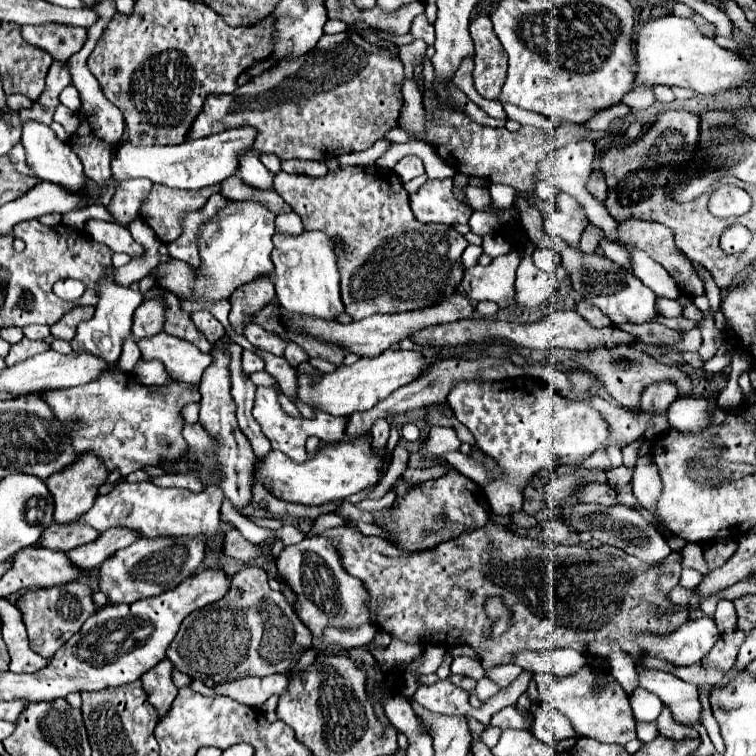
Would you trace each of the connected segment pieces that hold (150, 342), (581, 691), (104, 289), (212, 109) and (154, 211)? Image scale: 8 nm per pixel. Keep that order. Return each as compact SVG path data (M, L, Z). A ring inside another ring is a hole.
M160 331L154 337L144 337L138 341L138 347L144 361L158 359L166 373L182 383L200 383L204 369L212 363L210 353L200 353L196 345L172 337L166 331Z
M586 664L572 675L552 675L538 673L532 677L528 691L534 701L546 701L554 705L562 715L566 715L578 737L590 737L600 743L616 743L626 745L636 739L636 719L632 715L628 695L620 687L620 683L609 673L598 673L592 666ZM597 678L604 678L604 685L593 687Z
M110 279L102 281L100 287L100 301L96 305L96 313L90 321L86 323L80 323L78 329L76 329L76 335L74 339L70 341L72 349L74 351L82 351L82 353L92 353L100 359L104 359L106 363L114 365L122 353L122 343L126 337L130 337L130 329L132 329L132 317L134 317L134 311L138 309L138 305L144 301L144 295L138 293L138 291L132 291L132 289L124 289L124 287L118 287L114 285Z
M344 31L338 35L322 35L318 45L310 49L306 57L298 57L298 61L282 61L278 69L252 77L246 85L238 87L236 93L210 95L202 113L194 119L186 141L210 137L222 129L236 129L238 125L254 125L254 129L258 129L256 149L260 153L276 153L280 159L328 161L344 153L366 151L390 129L398 127L404 79L404 63L400 57L386 53L386 49L378 49L378 45L370 45L358 33Z
M154 185L150 197L142 205L142 219L156 231L156 235L160 237L162 243L170 243L170 241L174 241L182 235L182 217L186 217L192 211L201 209L208 198L216 193L218 193L218 185L196 191L170 189L170 187L164 187L164 185Z

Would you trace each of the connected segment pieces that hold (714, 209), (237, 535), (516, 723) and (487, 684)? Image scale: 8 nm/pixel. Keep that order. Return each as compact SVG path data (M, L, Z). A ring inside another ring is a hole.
M722 185L716 191L712 191L708 199L708 209L714 217L738 217L750 211L752 197L734 185Z
M232 529L226 533L224 553L238 561L254 561L256 557L262 557L262 545L244 539L238 529Z
M504 707L502 711L494 713L490 725L500 729L530 729L530 721L522 717L514 707Z
M484 677L484 679L480 679L478 681L478 685L476 685L476 697L480 699L480 701L488 701L492 695L496 695L500 691L500 685L496 685L494 681L490 681L488 677Z

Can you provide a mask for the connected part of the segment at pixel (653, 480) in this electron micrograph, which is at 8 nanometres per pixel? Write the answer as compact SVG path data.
M640 457L634 475L632 475L632 489L638 501L648 509L654 511L654 505L662 493L662 481L658 475L658 469L650 457Z

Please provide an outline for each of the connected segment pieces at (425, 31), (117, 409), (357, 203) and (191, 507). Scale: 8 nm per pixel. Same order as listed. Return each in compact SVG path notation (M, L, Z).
M424 13L414 19L414 27L410 29L410 33L414 39L422 39L426 45L434 43L434 27L432 27L432 23L428 23Z
M106 369L100 373L98 379L70 387L70 389L58 389L58 391L44 391L42 401L50 405L54 411L54 417L62 421L62 425L70 425L70 439L74 449L82 451L94 451L98 457L102 457L104 465L108 471L114 467L120 469L122 477L130 475L136 469L142 469L144 465L158 465L160 457L166 459L178 459L182 457L186 449L186 441L182 439L182 417L178 411L182 405L190 401L200 401L200 393L192 391L188 385L182 383L172 383L172 385L142 385L138 383L132 375L116 371L116 369Z
M378 165L372 167L340 167L336 173L324 177L308 177L308 175L290 175L290 173L276 173L274 191L282 195L282 199L296 211L304 223L304 229L318 229L334 239L340 235L346 241L346 251L336 243L338 265L342 273L340 289L342 289L342 303L346 313L360 321L364 317L376 313L404 313L414 309L426 309L438 305L446 297L454 295L464 279L464 265L462 265L462 251L466 249L466 239L456 233L450 225L424 225L416 221L412 215L408 193L400 181L400 177L392 169L382 169Z
M122 481L106 495L98 495L94 507L78 517L78 523L86 523L98 533L104 533L112 527L126 527L138 533L142 539L154 537L206 537L206 543L214 541L220 533L220 517L216 509L216 497L222 497L222 489L206 487L200 493L192 493L188 489L162 489L152 485L150 481L128 483Z

